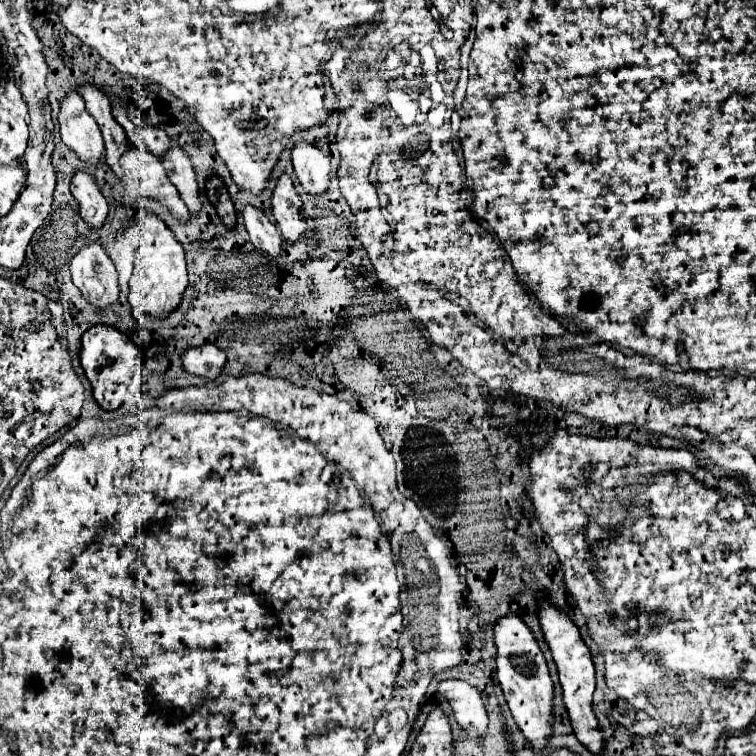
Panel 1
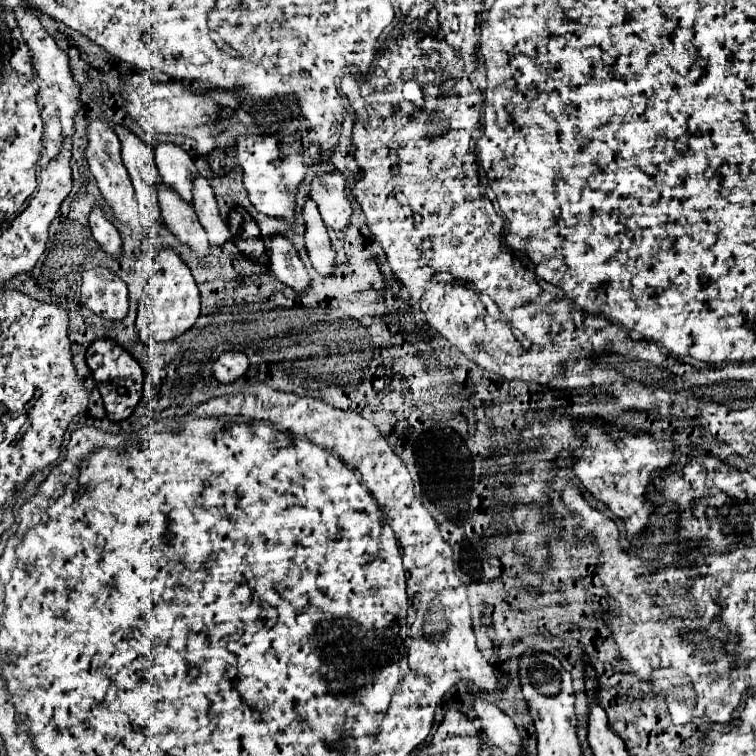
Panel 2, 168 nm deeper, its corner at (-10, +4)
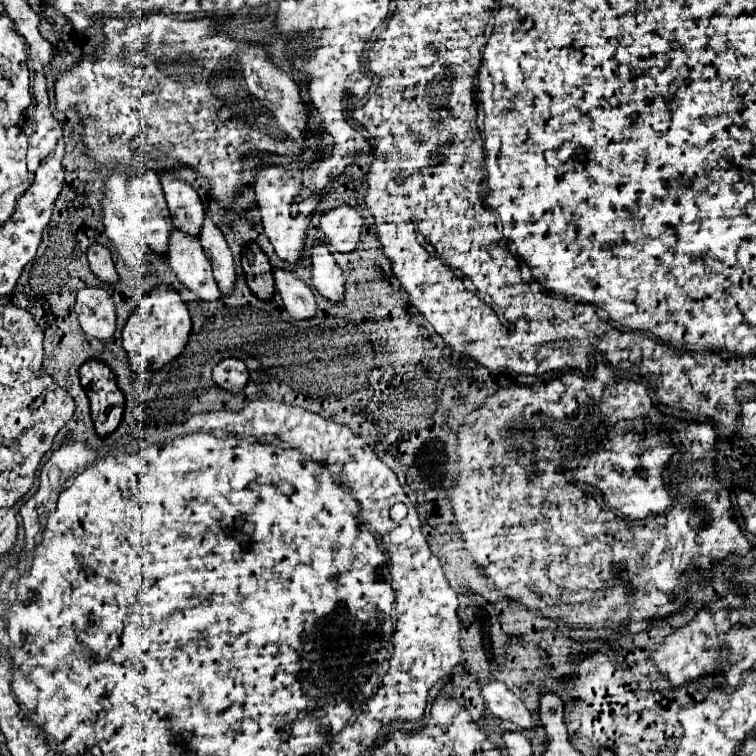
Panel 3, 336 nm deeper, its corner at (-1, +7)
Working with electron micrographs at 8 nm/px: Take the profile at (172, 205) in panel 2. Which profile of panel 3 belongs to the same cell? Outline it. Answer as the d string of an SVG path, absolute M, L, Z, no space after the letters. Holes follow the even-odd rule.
M178 230L170 232L170 248L166 252L166 258L172 270L178 274L178 280L200 300L220 298L210 262L206 260L200 242L194 240L194 236L186 236L186 232Z

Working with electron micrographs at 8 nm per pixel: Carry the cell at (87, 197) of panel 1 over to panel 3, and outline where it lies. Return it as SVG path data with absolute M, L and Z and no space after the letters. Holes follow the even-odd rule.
M94 242L88 248L88 262L90 262L90 270L106 284L114 284L118 280L116 270L114 270L114 260L112 260L112 252L100 244Z

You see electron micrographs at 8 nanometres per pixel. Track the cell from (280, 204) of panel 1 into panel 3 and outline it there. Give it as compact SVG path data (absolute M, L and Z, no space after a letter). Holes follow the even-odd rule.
M316 242L310 248L310 254L312 254L310 256L310 260L312 260L312 286L328 300L340 302L342 292L344 292L344 278L342 278L340 266L336 264L328 246L324 242Z

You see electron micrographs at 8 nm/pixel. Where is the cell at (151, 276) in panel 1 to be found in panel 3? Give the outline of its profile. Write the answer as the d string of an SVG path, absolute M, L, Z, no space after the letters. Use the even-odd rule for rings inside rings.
M158 284L156 288L146 292L140 300L140 306L132 310L122 330L122 346L130 358L132 368L136 372L162 368L166 362L170 362L184 350L190 328L192 328L190 312L180 292L166 284Z

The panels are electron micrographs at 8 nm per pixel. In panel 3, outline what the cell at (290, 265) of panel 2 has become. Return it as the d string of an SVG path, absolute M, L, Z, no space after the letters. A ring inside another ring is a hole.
M272 268L272 274L274 274L274 286L280 292L282 302L292 318L304 320L316 314L314 292L302 278L298 278L294 270Z

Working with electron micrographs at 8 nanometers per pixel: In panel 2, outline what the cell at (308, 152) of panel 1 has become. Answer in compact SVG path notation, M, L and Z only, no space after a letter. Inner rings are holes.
M341 173L325 175L311 183L311 199L317 203L323 223L335 231L345 231L351 225L351 201L347 197L347 179Z

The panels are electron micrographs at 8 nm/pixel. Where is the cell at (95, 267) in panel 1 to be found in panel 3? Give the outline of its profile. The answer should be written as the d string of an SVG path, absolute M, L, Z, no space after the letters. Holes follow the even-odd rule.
M86 286L78 290L74 306L80 326L88 336L108 340L116 330L114 300L108 290L100 286Z

